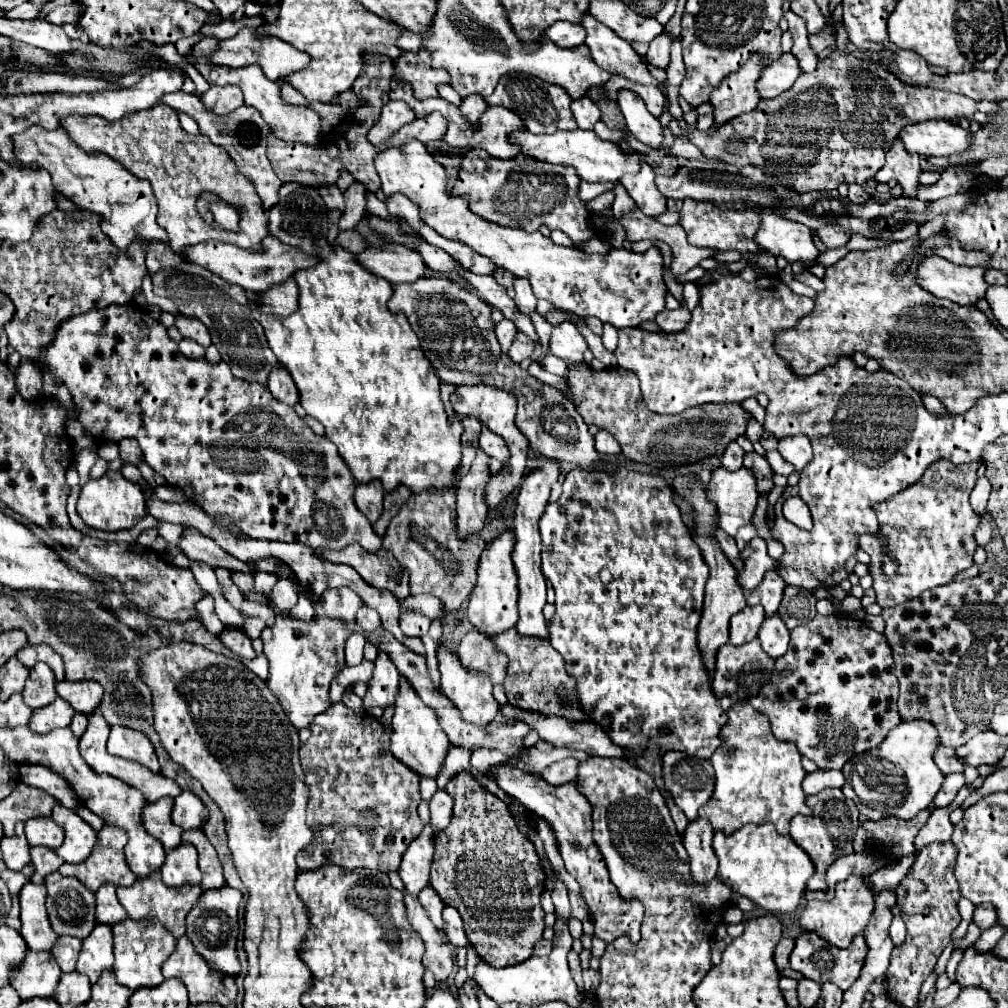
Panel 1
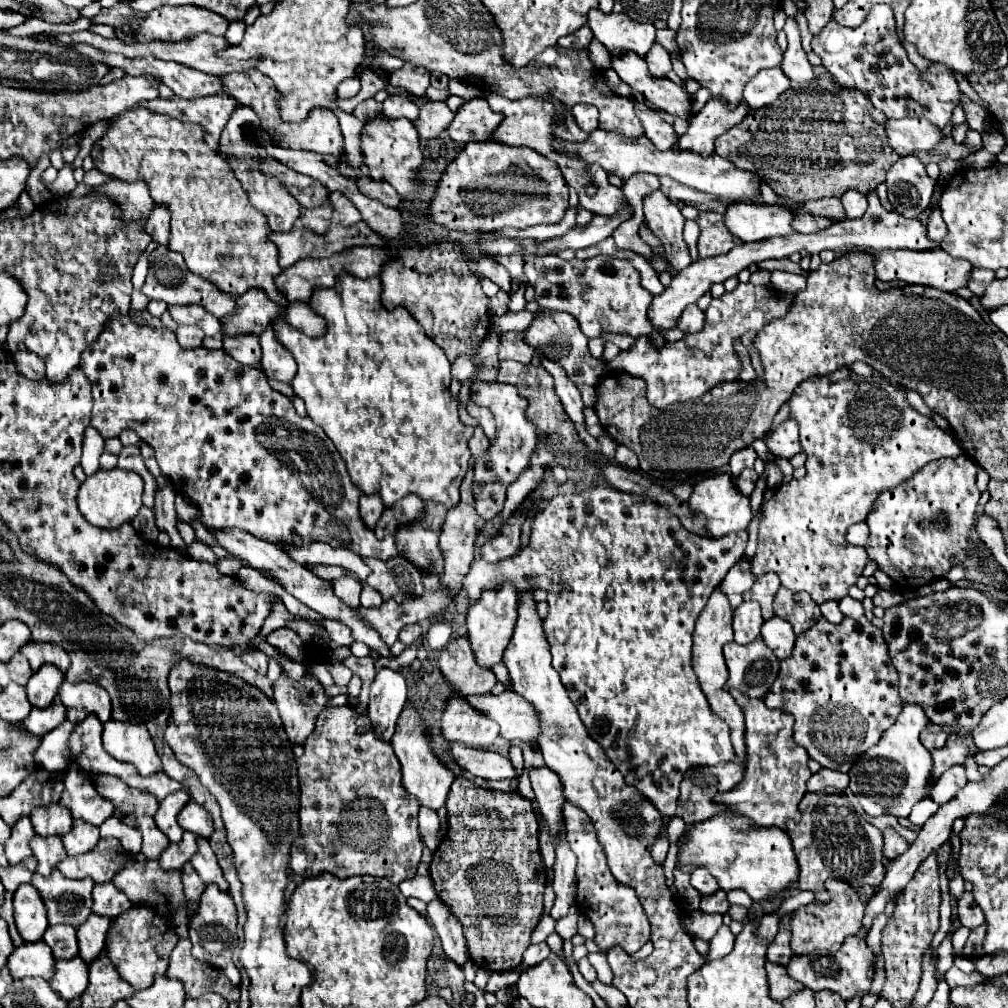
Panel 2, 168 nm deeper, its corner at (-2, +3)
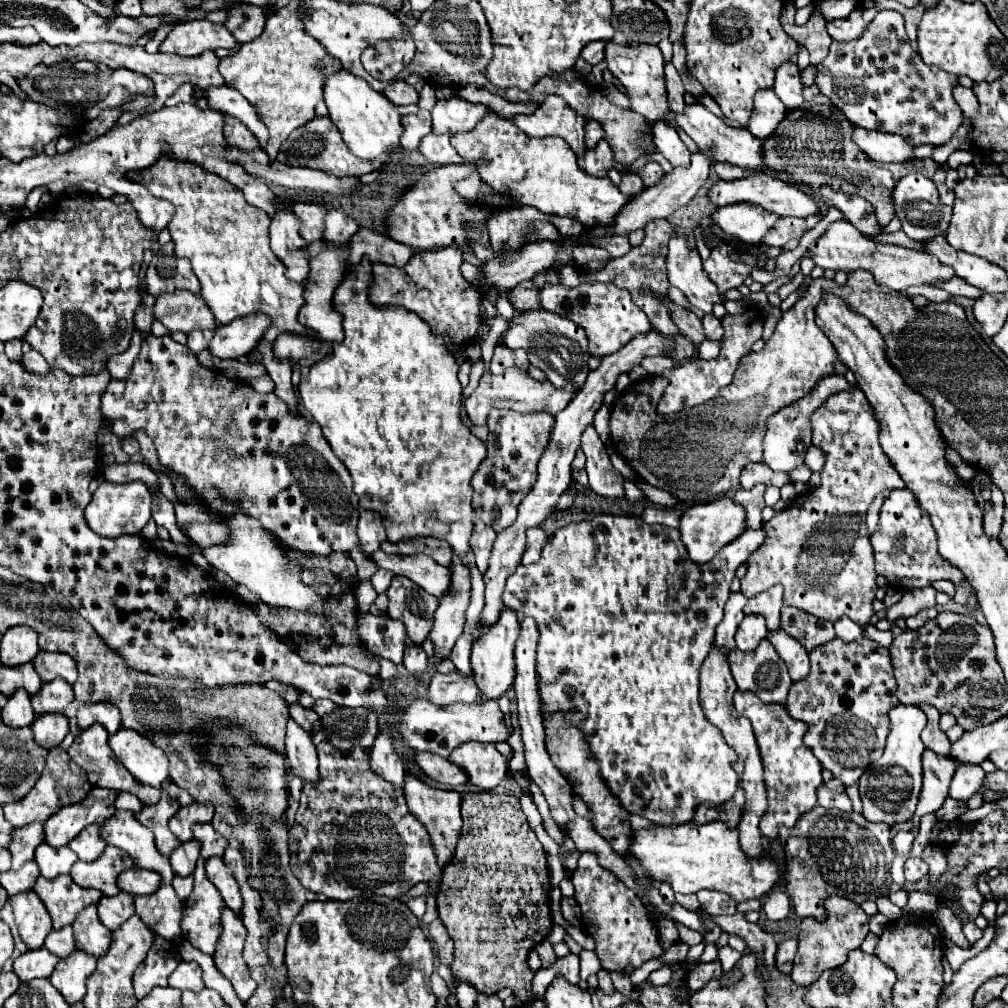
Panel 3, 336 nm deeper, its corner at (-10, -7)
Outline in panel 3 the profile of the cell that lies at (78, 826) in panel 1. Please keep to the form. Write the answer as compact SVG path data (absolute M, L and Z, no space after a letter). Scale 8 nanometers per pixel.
M91 824L85 830L81 830L81 834L77 838L73 838L69 842L69 848L79 856L79 860L83 862L93 862L97 860L103 850L105 850L107 842L103 842L101 838L101 828L99 824Z

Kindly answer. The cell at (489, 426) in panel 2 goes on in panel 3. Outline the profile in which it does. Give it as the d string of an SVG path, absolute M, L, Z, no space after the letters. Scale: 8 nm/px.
M509 368L505 374L499 374L499 376L485 372L479 380L479 386L465 400L465 410L471 418L471 422L477 426L483 426L487 422L487 414L493 408L510 409L522 414L549 412L555 416L557 412L561 412L567 406L567 402L571 402L571 398L575 396L577 390L579 390L579 386L575 382L567 382L565 386L557 388L549 380L539 382L519 368Z

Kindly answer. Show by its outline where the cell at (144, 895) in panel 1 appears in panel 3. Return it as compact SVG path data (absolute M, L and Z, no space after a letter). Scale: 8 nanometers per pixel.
M129 868L117 878L117 886L123 892L129 894L153 894L159 888L161 876L155 874L153 870L139 870L139 868Z

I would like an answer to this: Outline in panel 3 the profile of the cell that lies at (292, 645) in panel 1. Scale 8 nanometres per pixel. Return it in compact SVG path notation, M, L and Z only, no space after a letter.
M293 720L287 724L285 754L287 754L293 776L297 776L309 784L319 782L317 750L311 742L311 734L307 734L303 728L299 728Z

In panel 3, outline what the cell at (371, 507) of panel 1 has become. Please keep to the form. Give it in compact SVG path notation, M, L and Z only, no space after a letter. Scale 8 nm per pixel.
M363 510L357 524L357 536L365 556L377 552L379 546L385 542L383 526L379 526L379 514L371 514L371 510Z

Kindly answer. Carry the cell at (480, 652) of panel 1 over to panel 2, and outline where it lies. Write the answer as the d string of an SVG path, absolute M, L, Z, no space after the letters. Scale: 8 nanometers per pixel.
M467 636L449 642L441 650L437 666L441 668L443 676L449 680L449 686L467 696L487 694L497 684L493 670L481 668L477 664Z

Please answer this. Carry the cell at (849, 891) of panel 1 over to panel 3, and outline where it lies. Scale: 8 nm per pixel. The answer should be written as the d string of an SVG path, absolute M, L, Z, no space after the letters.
M831 896L825 902L825 920L817 922L815 918L805 918L801 920L801 932L799 932L799 950L795 954L795 962L793 962L793 970L791 970L791 980L799 986L811 986L821 972L831 970L841 966L847 960L847 954L855 948L861 946L863 938L869 932L869 918L865 916L865 912L861 910L859 904L847 900L847 898L839 898L839 896Z

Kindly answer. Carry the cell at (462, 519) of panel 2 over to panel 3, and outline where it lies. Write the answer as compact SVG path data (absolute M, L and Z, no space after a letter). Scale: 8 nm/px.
M455 558L451 566L455 578L453 578L453 588L447 598L441 598L441 604L435 612L435 622L429 632L431 644L433 644L433 656L443 660L449 658L457 638L463 634L465 626L465 610L469 606L469 570L463 568L459 558Z

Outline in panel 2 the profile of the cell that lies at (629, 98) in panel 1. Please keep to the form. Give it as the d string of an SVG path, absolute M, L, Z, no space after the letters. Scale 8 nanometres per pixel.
M635 100L635 114L645 128L645 136L655 144L655 148L667 150L673 146L673 142L677 140L677 134L675 134L673 126L659 116L659 112L655 112L647 104Z

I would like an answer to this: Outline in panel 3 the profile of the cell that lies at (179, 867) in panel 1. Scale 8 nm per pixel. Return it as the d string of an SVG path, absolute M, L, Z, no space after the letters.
M187 840L177 846L177 850L171 854L171 868L177 876L189 876L195 870L195 862L201 852L199 840Z

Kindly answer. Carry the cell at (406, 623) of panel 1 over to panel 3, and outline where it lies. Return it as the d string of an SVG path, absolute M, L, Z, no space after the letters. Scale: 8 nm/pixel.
M407 646L405 650L405 656L403 656L403 666L407 668L407 672L411 672L413 676L421 674L427 670L427 664L429 664L429 658L425 654L425 650L421 646Z

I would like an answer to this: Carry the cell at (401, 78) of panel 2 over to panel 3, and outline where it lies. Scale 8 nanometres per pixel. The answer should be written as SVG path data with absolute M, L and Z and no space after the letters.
M403 80L391 82L391 84L383 90L383 94L385 94L393 104L397 104L397 106L401 106L401 104L417 104L417 102L419 102L417 90L415 90L413 86L409 86L407 82L403 82Z

